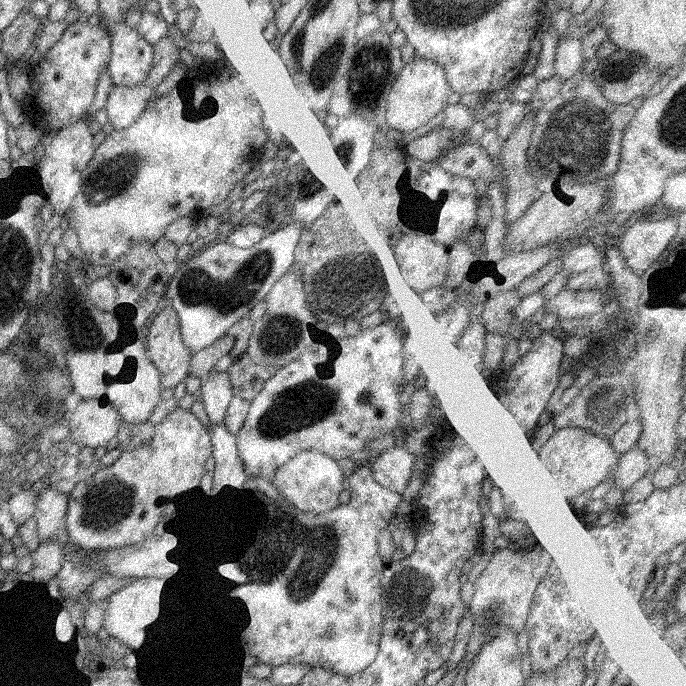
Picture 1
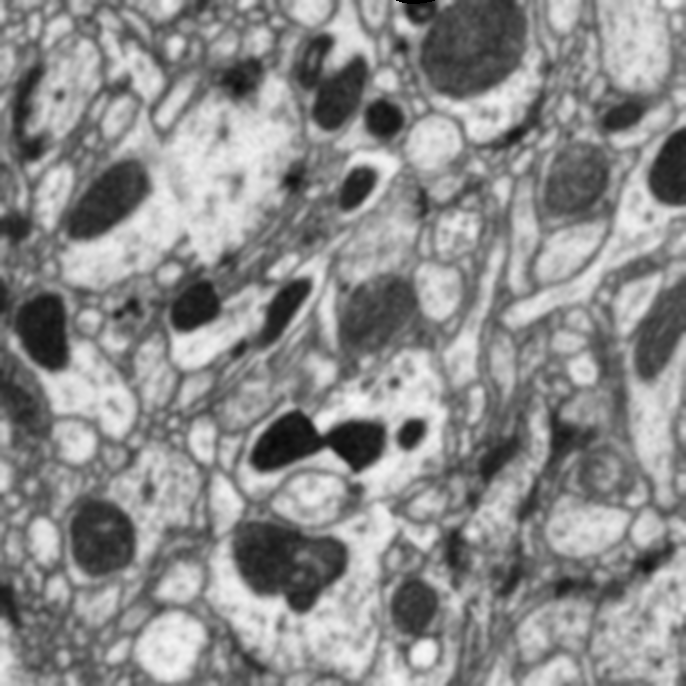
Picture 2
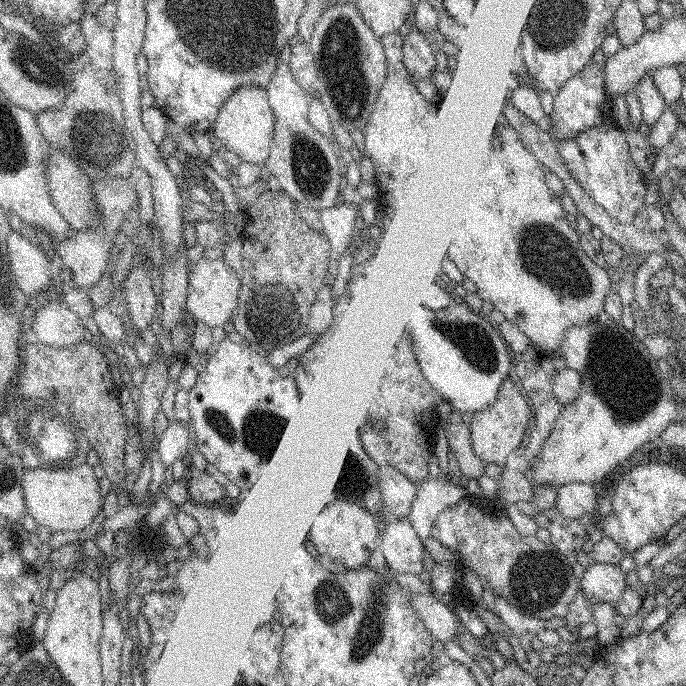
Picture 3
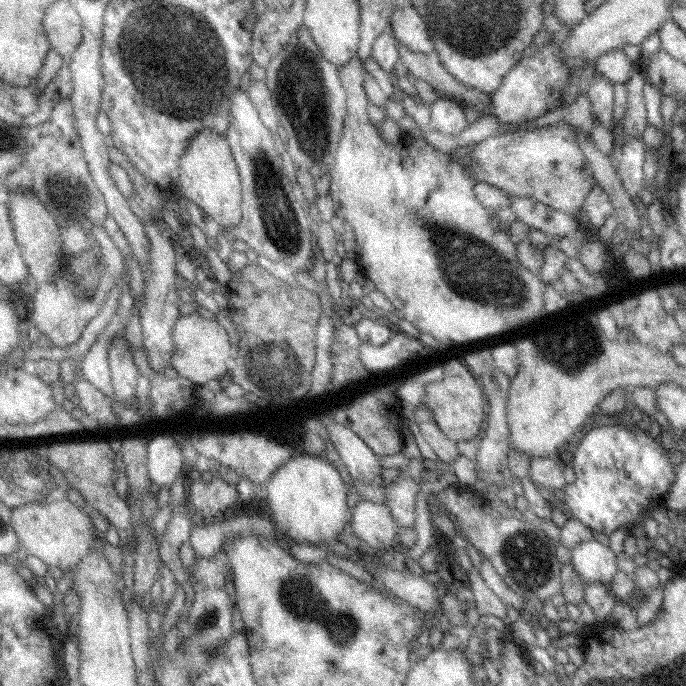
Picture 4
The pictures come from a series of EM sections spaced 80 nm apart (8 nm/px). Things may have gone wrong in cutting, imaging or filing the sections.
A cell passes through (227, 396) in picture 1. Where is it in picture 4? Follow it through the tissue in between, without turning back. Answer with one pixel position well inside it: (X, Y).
(399, 504)

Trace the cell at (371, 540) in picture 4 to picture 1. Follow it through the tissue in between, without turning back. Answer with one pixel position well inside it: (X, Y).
(229, 471)

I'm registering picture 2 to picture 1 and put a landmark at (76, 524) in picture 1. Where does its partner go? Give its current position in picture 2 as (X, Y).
(77, 565)

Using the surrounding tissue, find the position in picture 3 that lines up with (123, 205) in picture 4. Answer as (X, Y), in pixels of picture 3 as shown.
(150, 147)

